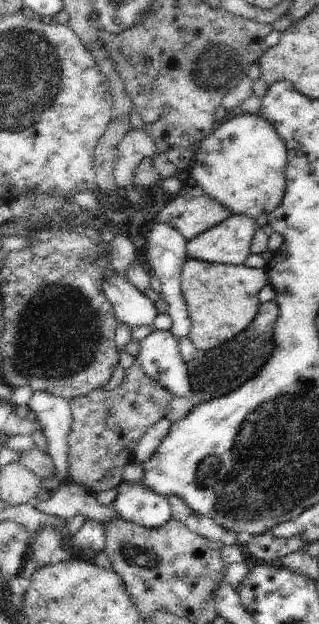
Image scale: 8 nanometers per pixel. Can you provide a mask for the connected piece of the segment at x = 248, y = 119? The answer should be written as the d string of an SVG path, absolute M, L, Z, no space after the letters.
M244 114L230 117L230 120L218 125L217 130L202 144L190 173L205 192L230 208L235 215L257 219L262 214L274 213L285 202L289 190L289 163L289 144L282 139L279 129L261 115Z

